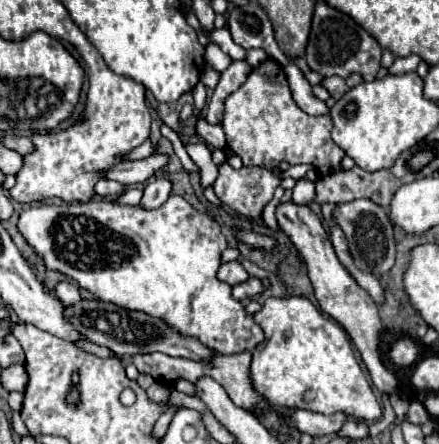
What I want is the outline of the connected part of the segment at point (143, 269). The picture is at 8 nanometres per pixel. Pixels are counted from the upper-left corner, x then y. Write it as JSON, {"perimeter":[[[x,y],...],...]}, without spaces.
{"perimeter":[[[179,195],[169,197],[167,203],[153,211],[141,209],[139,205],[121,207],[113,201],[69,203],[67,207],[37,205],[19,213],[17,229],[33,247],[35,255],[43,259],[47,269],[59,271],[65,277],[77,281],[81,289],[87,289],[99,301],[107,301],[131,311],[143,311],[147,315],[163,319],[171,327],[177,327],[177,331],[181,331],[183,335],[201,339],[219,355],[231,355],[245,349],[251,351],[263,339],[263,331],[253,321],[253,315],[249,315],[245,307],[231,297],[231,287],[217,279],[221,251],[227,247],[219,223],[195,211]]]}

